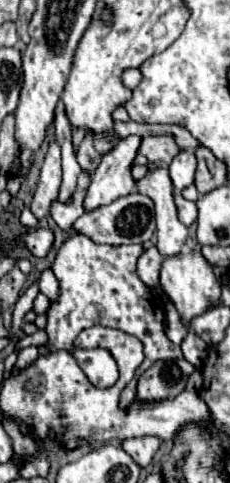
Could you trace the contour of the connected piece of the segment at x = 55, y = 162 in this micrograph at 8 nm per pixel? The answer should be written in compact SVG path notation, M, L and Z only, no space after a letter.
M53 140L49 144L49 152L41 166L41 178L31 202L31 212L39 220L49 214L49 206L57 198L59 186L61 186L61 150L59 144Z

